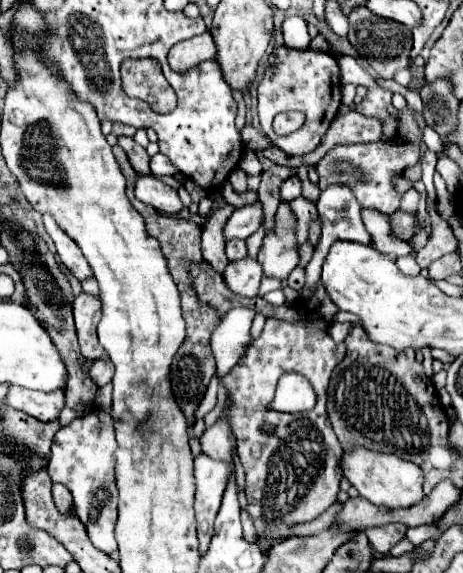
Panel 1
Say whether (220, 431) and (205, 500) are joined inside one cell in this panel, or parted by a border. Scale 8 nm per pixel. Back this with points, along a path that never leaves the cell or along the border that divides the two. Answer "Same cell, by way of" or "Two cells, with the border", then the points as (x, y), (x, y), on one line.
Two cells, with the border (201, 451), (204, 451), (206, 454), (208, 454), (209, 457), (215, 458), (217, 461), (228, 461), (230, 464), (232, 463)

